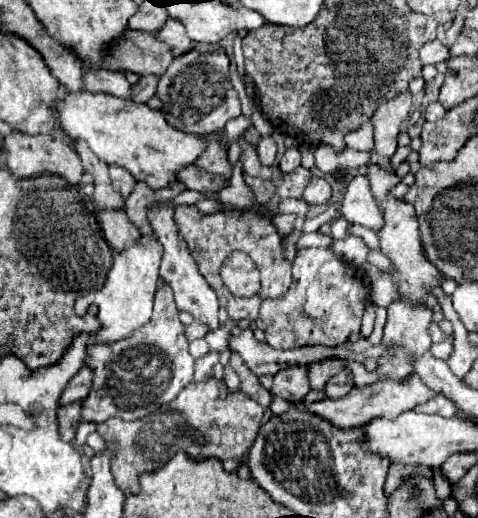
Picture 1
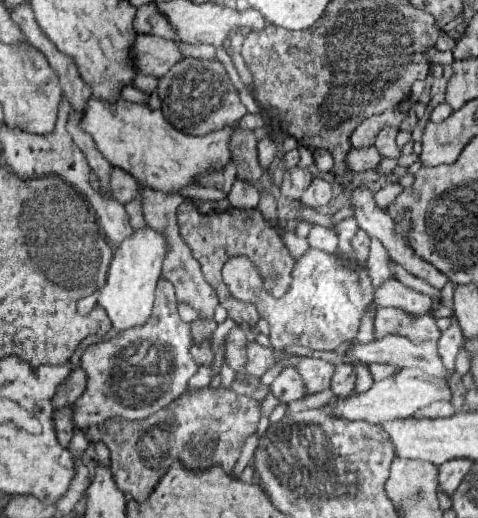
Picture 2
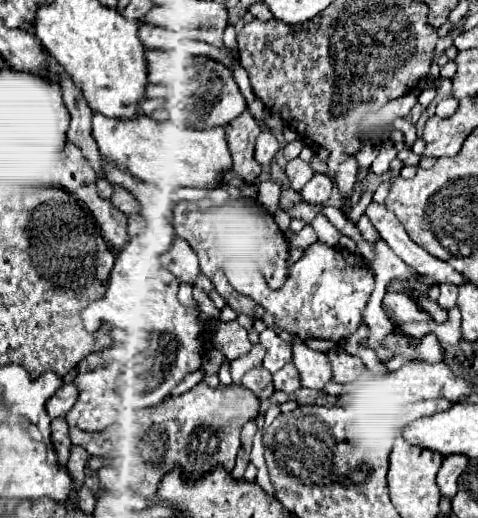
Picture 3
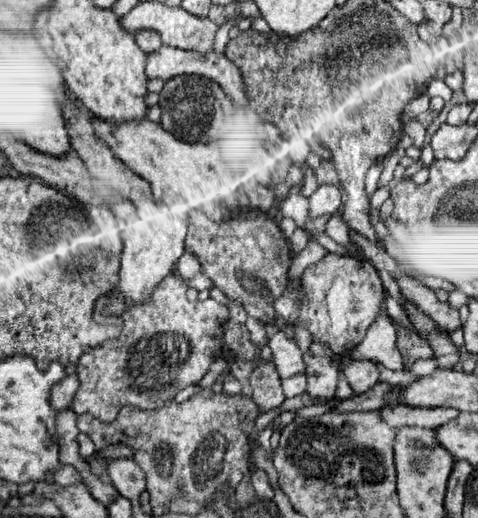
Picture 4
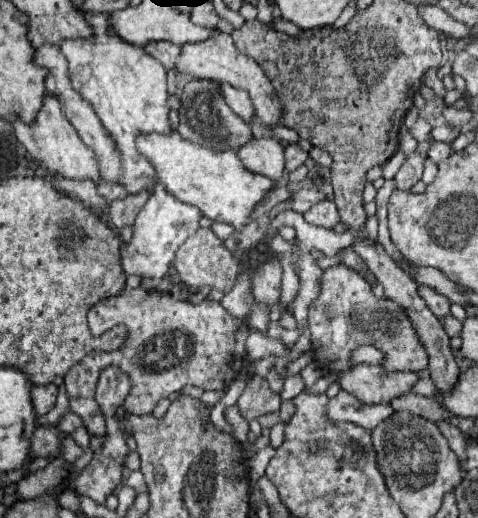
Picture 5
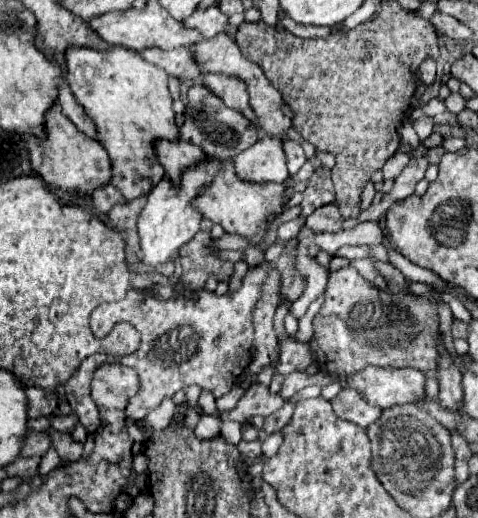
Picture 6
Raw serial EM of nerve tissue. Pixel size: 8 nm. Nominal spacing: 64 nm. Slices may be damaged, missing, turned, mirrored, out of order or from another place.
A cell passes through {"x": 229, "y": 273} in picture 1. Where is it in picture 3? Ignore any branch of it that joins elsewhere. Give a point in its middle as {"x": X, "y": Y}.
{"x": 310, "y": 304}

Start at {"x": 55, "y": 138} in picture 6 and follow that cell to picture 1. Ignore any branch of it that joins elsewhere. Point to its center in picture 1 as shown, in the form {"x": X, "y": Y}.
{"x": 15, "y": 78}

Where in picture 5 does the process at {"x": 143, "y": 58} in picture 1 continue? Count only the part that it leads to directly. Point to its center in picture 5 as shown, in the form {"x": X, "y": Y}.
{"x": 218, "y": 59}

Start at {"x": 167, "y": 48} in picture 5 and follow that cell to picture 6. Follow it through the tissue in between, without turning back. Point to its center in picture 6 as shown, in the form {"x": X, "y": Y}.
{"x": 178, "y": 63}

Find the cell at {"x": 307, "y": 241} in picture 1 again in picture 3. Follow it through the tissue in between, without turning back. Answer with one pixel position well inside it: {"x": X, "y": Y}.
{"x": 328, "y": 232}

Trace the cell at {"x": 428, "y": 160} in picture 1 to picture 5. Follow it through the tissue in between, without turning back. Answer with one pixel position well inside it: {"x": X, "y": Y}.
{"x": 438, "y": 152}

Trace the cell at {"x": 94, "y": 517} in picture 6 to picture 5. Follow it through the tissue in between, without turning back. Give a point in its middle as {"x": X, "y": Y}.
{"x": 67, "y": 500}

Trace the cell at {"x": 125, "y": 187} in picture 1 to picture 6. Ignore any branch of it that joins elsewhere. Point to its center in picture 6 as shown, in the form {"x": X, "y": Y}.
{"x": 125, "y": 217}

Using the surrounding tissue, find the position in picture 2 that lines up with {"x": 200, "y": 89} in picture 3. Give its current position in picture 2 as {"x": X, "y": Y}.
{"x": 202, "y": 97}

